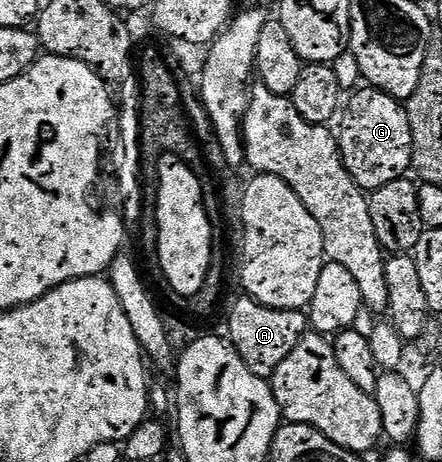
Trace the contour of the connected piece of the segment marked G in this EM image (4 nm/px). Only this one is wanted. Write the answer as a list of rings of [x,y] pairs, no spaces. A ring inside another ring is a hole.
[[[365,86],[362,92],[355,93],[350,100],[348,97],[344,112],[345,125],[342,126],[341,132],[339,131],[341,157],[345,169],[362,192],[377,192],[387,186],[387,182],[402,179],[414,167],[411,122],[402,101],[388,96],[386,92],[380,92],[377,88]]]

